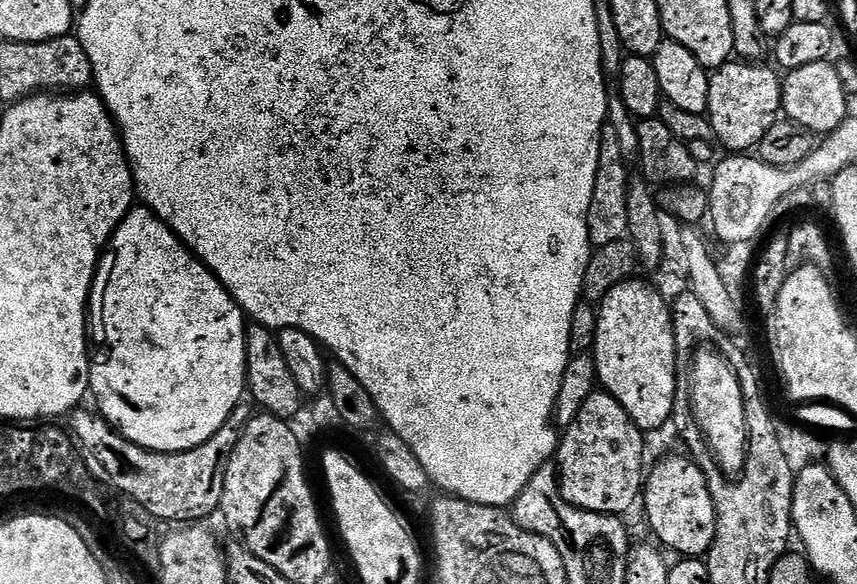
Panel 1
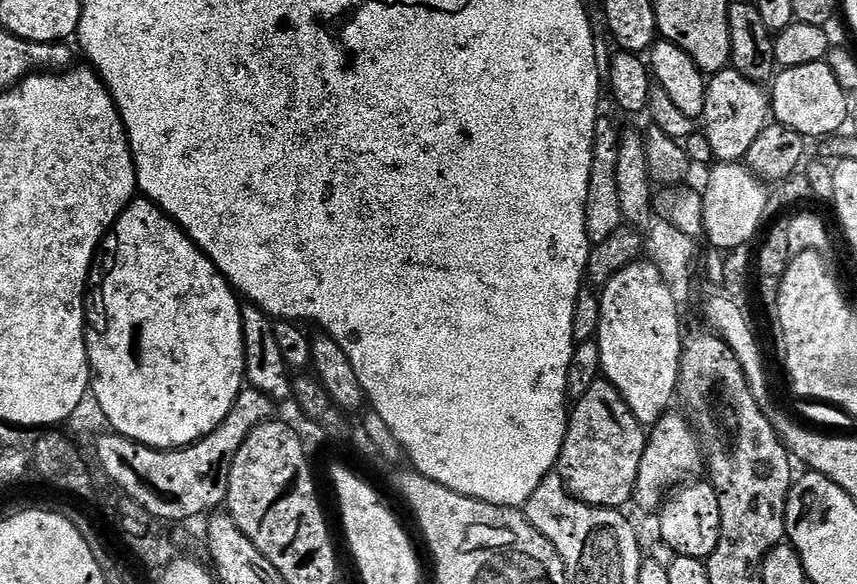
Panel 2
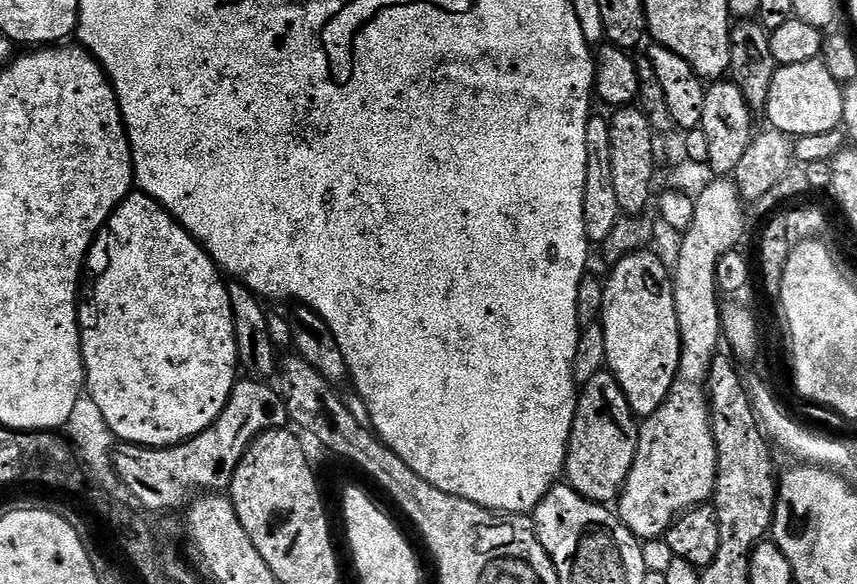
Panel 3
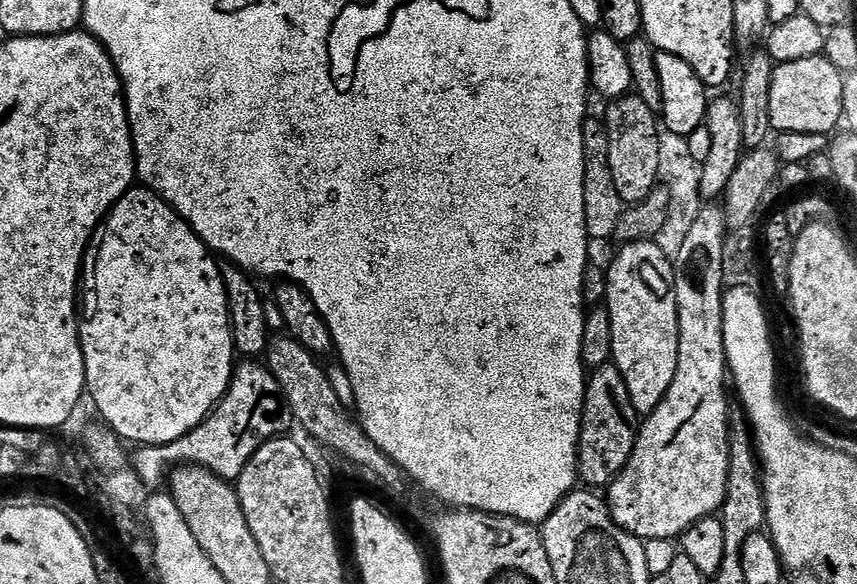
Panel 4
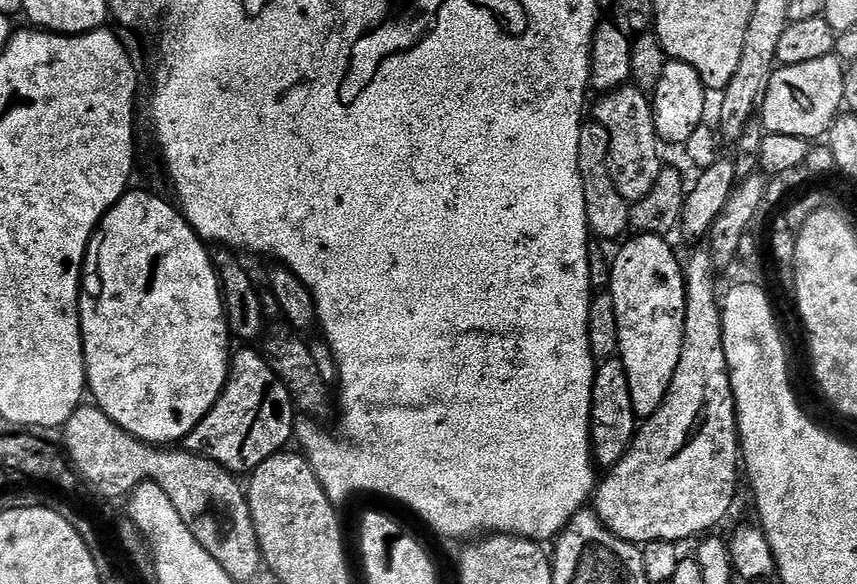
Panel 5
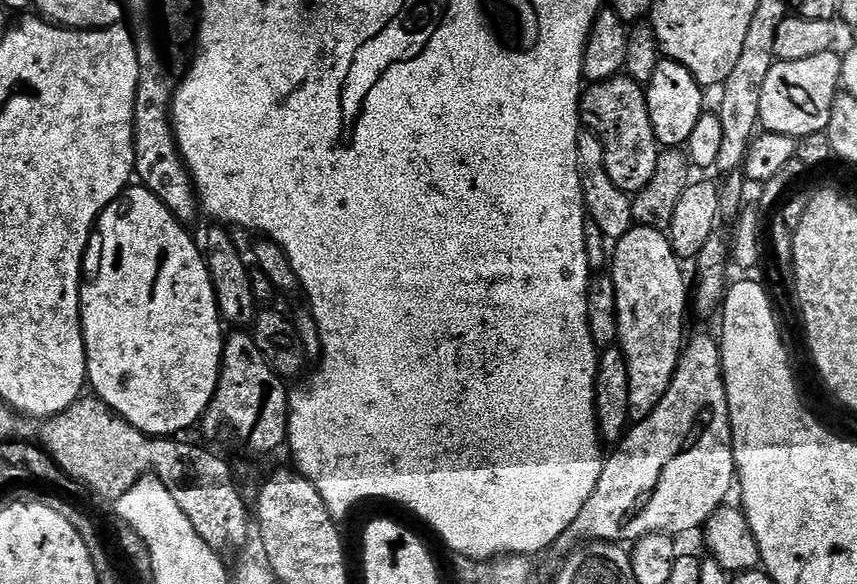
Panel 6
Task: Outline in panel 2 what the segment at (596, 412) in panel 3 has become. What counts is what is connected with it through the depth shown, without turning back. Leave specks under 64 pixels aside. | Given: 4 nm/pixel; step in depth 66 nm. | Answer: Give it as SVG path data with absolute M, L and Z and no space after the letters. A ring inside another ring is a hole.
M599 378L569 413L566 438L556 471L569 495L596 508L623 509L636 491L638 467L647 444L647 431L608 380Z

